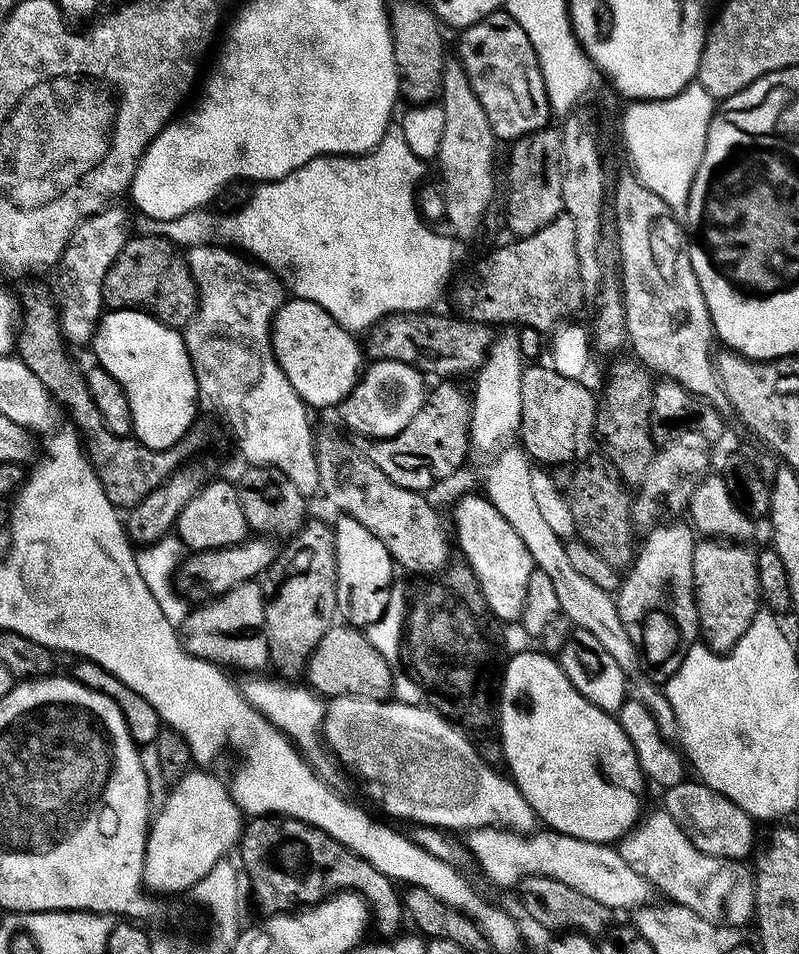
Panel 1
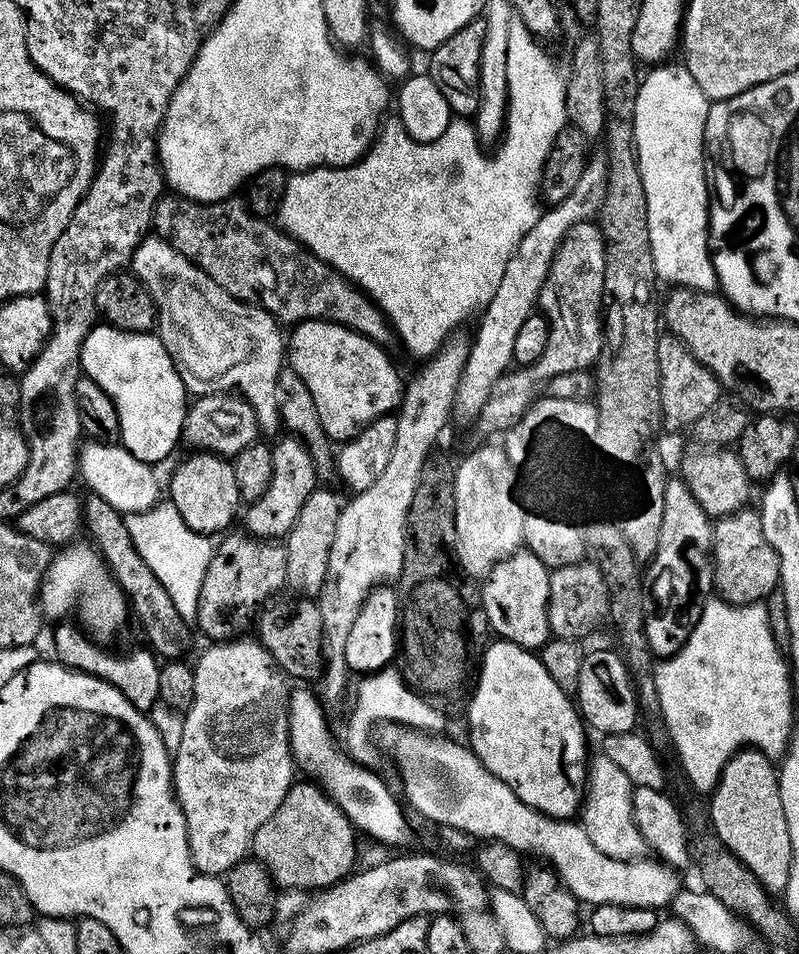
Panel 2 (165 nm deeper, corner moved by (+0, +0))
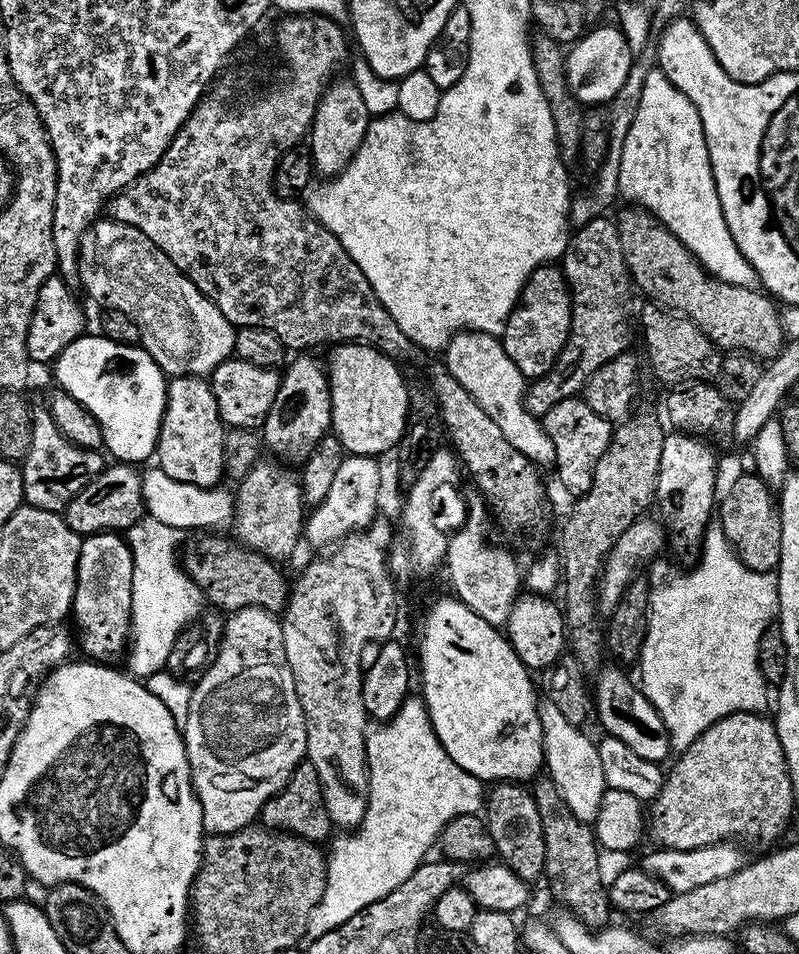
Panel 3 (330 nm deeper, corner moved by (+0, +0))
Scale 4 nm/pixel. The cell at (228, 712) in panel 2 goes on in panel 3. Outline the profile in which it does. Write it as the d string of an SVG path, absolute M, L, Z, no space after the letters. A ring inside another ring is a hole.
M243 608L231 613L227 619L228 621L224 624L224 637L218 640L218 647L215 649L208 667L199 673L198 679L195 681L192 697L190 698L190 714L186 714L186 722L182 725L184 749L188 755L188 765L192 775L192 791L195 792L198 802L202 806L204 831L218 836L249 827L259 817L264 803L271 796L277 796L282 791L286 786L286 782L290 782L294 770L308 755L304 715L302 714L302 706L298 702L298 694L294 686L294 674L290 674L290 666L286 662L286 646L282 646L280 620L264 608Z

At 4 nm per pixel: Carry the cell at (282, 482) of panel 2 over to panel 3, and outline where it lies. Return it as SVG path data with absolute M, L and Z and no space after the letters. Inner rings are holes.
M300 354L292 365L283 369L278 386L278 394L274 394L274 402L270 406L270 414L266 414L262 425L262 444L268 448L277 461L288 466L303 465L304 459L318 446L323 436L329 435L332 426L332 399L330 398L330 382L327 367L316 357L316 354Z

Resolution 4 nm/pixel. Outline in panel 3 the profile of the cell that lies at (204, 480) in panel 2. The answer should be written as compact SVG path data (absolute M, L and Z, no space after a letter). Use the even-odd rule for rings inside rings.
M174 376L168 380L168 401L154 453L158 467L174 482L215 488L225 479L222 446L226 426L220 421L212 385L202 376Z

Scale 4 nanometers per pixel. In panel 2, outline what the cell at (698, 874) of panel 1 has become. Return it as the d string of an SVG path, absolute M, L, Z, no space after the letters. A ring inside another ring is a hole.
M603 752L591 757L585 795L578 816L587 838L606 857L629 861L641 859L647 851L646 842L632 819L633 789L626 774Z

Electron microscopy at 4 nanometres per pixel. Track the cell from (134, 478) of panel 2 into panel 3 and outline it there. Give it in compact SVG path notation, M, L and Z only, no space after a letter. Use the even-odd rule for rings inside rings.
M158 466L142 476L142 494L147 515L158 522L166 522L166 526L174 526L181 530L200 528L196 530L220 530L229 523L234 515L234 496L227 492L224 486L203 488L190 486L186 482L174 482L170 474L166 474Z

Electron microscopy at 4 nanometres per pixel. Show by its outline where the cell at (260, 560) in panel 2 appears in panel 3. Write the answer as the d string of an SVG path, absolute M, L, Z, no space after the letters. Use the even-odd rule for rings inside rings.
M261 458L254 470L239 481L237 488L240 489L234 492L234 515L230 521L235 543L273 562L294 555L296 547L302 544L306 519L306 505L297 473L275 459Z

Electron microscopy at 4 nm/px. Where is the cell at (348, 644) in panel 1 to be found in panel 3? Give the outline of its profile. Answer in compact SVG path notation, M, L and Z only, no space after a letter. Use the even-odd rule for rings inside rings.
M200 534L193 544L185 543L182 548L182 567L188 577L199 586L204 594L205 601L216 608L225 608L225 613L231 614L243 608L264 608L273 614L283 613L288 606L290 595L289 581L284 581L284 576L279 572L273 561L267 560L262 554L252 552L233 542L224 534Z

